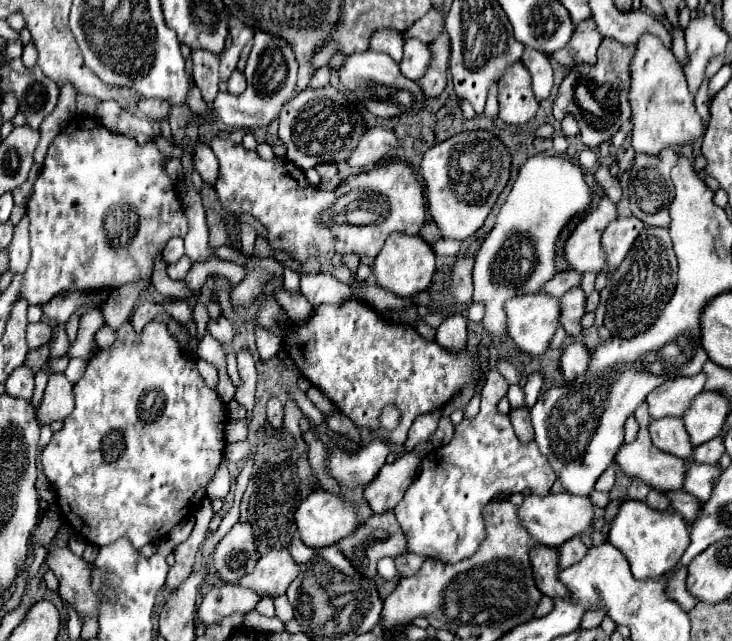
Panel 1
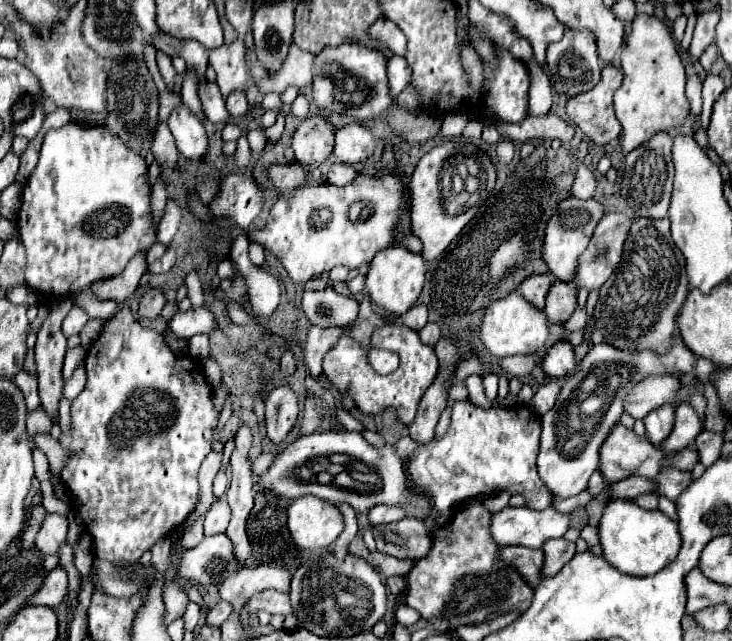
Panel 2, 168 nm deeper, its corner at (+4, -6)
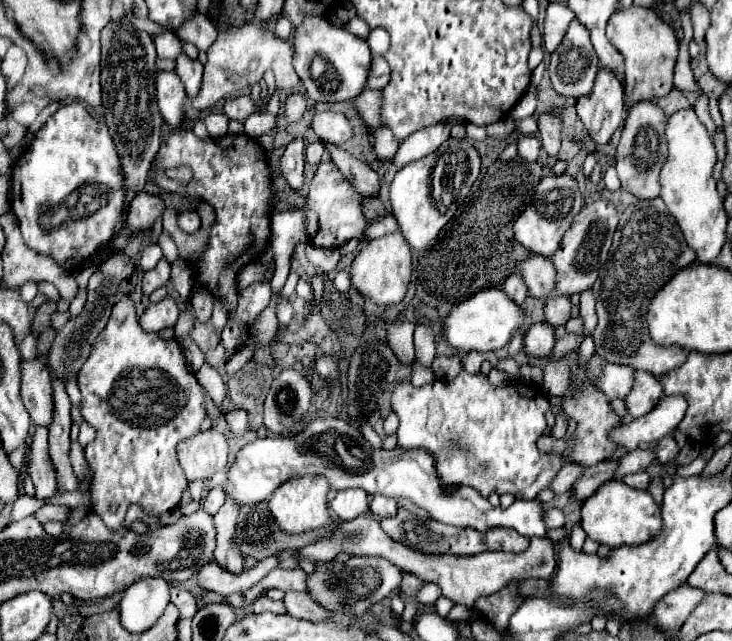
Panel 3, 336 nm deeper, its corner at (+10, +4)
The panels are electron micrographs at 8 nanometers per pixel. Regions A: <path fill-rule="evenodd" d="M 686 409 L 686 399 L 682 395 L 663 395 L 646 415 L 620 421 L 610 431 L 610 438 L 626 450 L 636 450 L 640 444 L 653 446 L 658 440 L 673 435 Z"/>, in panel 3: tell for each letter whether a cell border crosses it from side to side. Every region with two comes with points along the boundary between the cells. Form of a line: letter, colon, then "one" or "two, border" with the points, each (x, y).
A: one

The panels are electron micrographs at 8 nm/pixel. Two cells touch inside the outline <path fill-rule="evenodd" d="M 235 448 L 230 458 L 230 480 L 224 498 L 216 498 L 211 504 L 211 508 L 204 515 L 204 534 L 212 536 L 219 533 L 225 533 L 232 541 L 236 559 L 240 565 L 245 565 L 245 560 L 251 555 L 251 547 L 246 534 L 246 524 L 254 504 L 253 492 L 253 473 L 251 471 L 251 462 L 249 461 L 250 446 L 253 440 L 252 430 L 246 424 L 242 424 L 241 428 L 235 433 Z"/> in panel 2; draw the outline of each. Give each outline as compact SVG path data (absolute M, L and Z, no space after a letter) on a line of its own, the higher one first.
M242 424L241 428L235 433L234 442L235 448L230 458L230 468L232 472L230 474L230 480L224 498L228 501L229 509L231 509L231 520L226 529L225 534L228 535L230 541L232 541L234 552L236 553L236 559L238 559L240 565L245 565L245 560L251 555L251 547L246 534L246 524L254 504L253 492L253 473L251 471L251 462L249 461L250 446L253 440L252 430L248 428L246 424Z
M216 498L203 518L203 532L206 536L225 533L231 520L231 509L229 509L228 501L225 498Z

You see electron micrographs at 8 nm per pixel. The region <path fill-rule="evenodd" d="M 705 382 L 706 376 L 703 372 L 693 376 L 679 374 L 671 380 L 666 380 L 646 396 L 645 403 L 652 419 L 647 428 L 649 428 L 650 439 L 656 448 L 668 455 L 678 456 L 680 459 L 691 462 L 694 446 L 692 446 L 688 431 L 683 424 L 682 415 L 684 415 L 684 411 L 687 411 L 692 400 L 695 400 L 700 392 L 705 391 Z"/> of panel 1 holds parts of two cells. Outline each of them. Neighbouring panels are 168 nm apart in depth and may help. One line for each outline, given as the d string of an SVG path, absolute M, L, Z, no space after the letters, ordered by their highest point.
M703 372L693 376L679 374L671 380L666 380L646 396L645 403L650 418L682 418L692 400L695 400L700 392L705 391L705 382L706 376Z
M665 416L665 418L652 419L647 428L656 448L668 455L678 456L680 459L691 462L694 446L692 446L682 418Z

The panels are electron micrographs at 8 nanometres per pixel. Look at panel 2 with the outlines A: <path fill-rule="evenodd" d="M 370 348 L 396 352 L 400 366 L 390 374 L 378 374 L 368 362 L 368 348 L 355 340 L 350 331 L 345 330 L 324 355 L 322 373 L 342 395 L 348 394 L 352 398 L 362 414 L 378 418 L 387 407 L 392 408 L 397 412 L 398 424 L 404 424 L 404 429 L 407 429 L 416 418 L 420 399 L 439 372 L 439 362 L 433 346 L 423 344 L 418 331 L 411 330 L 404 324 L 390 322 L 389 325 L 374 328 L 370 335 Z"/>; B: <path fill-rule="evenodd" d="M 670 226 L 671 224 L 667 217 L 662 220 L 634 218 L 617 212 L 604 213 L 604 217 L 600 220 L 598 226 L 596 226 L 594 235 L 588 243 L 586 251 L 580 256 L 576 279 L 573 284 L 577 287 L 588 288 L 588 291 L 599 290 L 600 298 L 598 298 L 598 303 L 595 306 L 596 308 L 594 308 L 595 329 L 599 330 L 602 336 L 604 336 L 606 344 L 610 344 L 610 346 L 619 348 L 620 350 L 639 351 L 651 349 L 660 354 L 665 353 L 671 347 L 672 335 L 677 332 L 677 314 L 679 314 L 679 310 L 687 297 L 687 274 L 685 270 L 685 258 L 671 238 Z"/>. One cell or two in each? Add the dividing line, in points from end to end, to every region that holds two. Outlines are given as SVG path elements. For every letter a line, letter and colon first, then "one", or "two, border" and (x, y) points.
A: one
B: two, border (634, 218), (625, 237), (619, 263), (599, 289)

